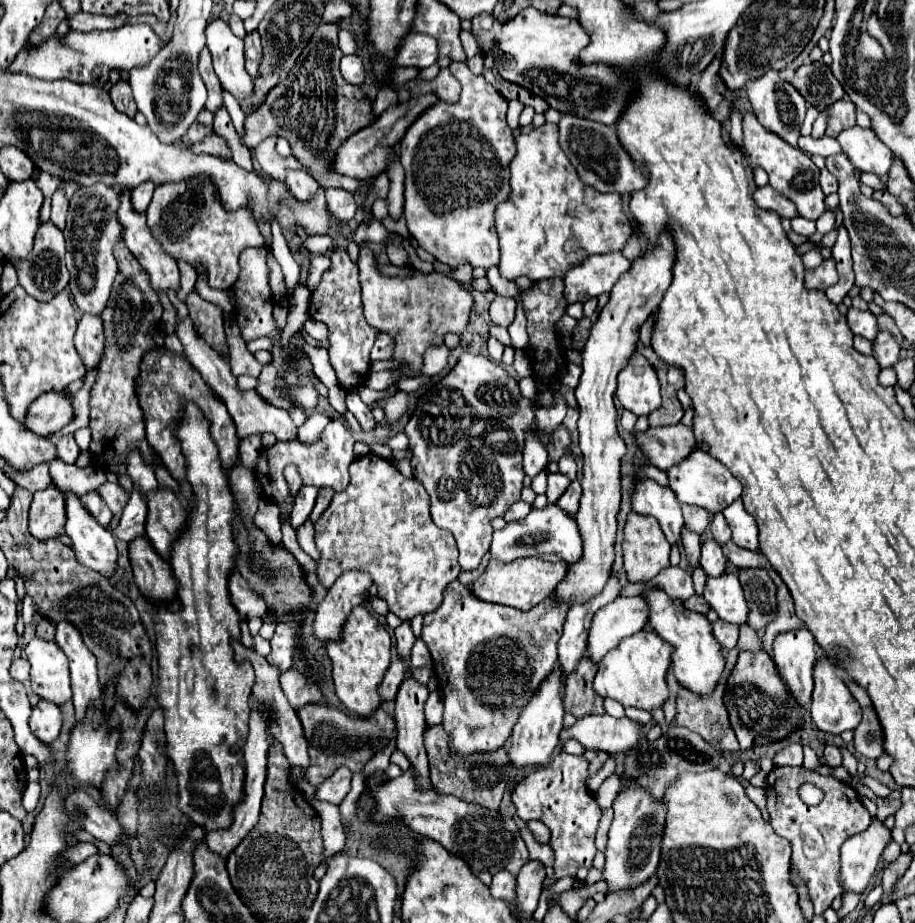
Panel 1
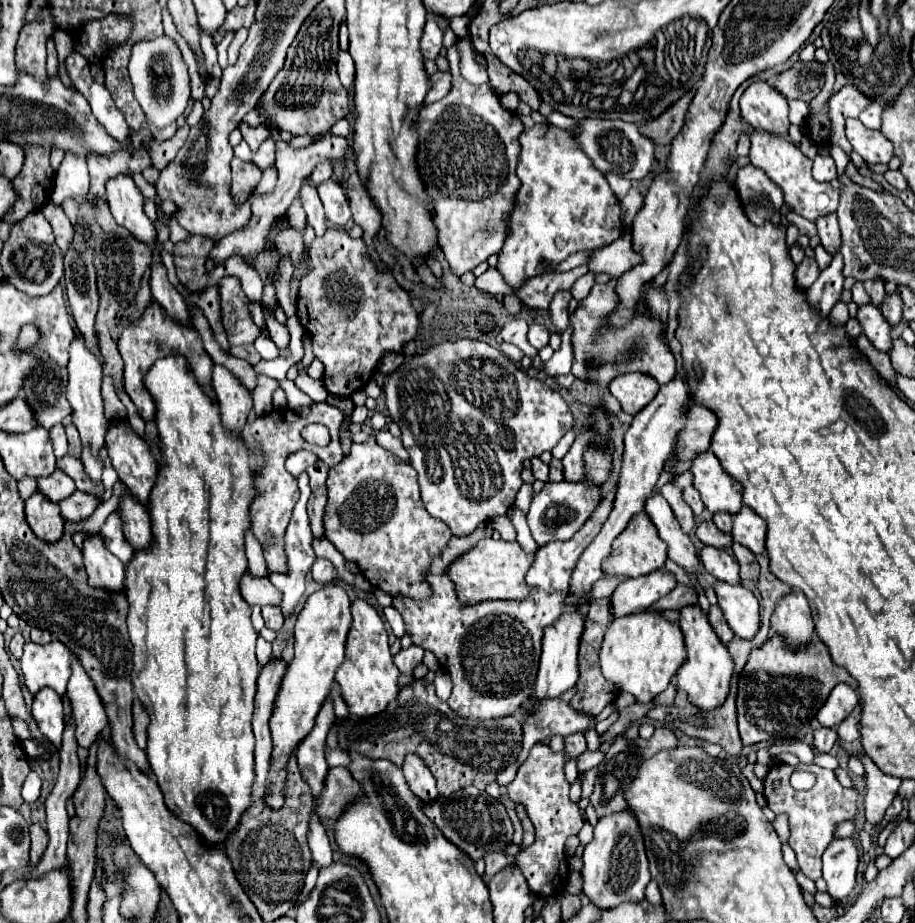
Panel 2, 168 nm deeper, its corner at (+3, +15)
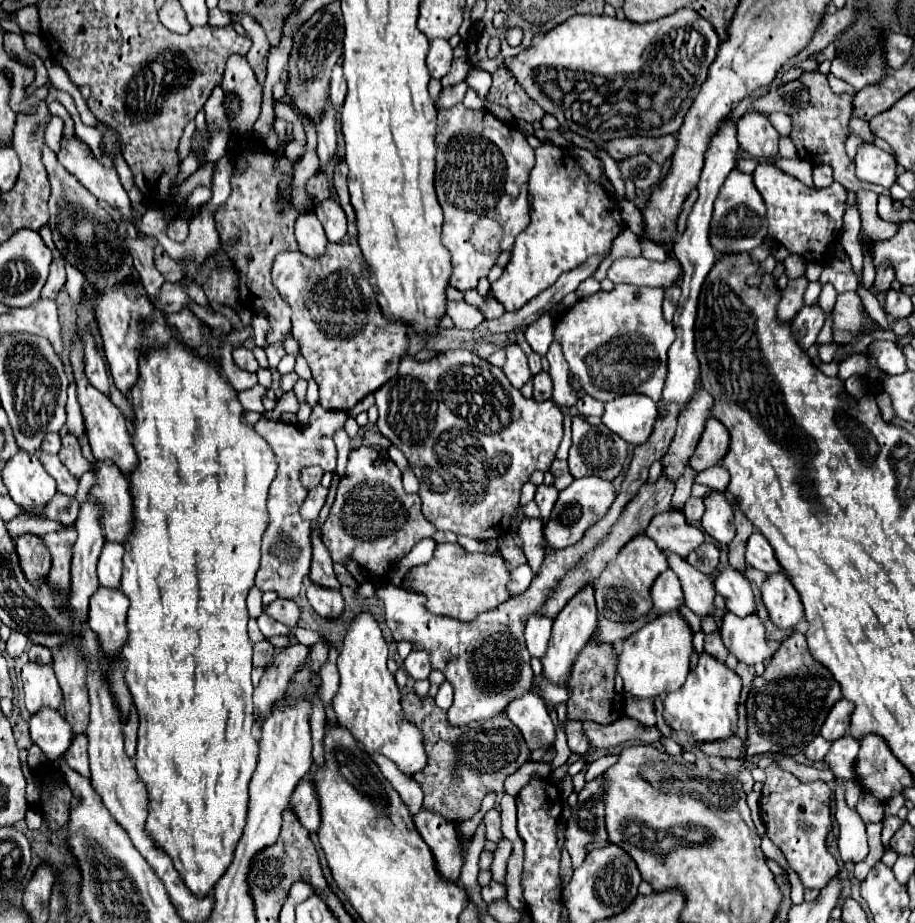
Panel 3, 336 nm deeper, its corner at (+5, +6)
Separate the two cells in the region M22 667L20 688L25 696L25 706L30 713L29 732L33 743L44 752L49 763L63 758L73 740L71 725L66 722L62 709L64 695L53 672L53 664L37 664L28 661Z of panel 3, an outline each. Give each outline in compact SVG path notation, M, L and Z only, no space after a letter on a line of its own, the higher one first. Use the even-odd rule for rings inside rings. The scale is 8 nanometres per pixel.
M28 661L23 666L19 680L28 713L34 715L40 708L62 709L64 695L53 672L53 664Z
M40 708L31 715L29 732L49 763L63 758L73 740L71 725L66 722L64 713L52 708Z

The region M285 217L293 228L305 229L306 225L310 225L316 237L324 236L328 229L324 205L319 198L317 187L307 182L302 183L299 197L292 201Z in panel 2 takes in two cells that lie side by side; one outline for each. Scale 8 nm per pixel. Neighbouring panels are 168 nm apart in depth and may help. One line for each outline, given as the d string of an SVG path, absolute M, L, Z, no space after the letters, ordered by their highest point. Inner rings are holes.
M307 182L302 183L299 191L299 198L306 213L307 225L310 225L316 237L322 237L326 233L328 226L325 216L324 205L319 198L317 187L312 186Z
M297 197L292 201L292 205L288 207L285 217L287 217L289 225L293 228L305 229L307 220L301 198Z

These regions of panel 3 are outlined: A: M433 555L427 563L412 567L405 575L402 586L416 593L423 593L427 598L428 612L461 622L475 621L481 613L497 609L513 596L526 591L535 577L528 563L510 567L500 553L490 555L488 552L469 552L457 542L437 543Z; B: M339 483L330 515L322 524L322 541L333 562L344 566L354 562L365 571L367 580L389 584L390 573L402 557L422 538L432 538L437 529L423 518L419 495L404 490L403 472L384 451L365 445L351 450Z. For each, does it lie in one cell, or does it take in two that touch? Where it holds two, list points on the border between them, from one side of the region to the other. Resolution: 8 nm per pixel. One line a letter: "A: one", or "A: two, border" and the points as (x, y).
A: two, border (510, 567), (508, 589), (512, 596)
B: one

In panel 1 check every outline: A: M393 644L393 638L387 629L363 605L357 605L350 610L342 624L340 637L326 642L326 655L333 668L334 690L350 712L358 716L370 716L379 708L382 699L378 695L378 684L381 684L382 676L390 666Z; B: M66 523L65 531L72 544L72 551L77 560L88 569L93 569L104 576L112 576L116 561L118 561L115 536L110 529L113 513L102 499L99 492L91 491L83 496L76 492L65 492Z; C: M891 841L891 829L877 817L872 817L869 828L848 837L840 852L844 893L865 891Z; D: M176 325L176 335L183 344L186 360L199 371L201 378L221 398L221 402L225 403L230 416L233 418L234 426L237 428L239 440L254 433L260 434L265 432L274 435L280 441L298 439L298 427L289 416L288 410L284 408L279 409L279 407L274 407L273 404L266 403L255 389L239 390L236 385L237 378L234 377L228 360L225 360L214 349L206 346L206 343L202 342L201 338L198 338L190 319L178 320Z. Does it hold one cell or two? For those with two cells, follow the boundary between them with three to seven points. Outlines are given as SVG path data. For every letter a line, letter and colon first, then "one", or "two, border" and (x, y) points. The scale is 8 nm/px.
A: one
B: two, border (82, 496), (80, 500), (84, 506), (102, 526), (109, 528)
C: one
D: one

